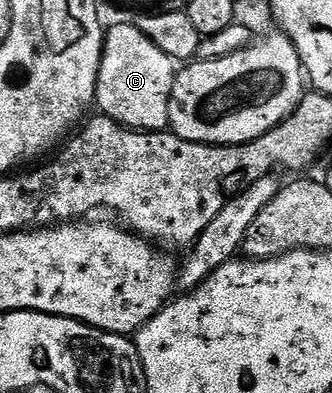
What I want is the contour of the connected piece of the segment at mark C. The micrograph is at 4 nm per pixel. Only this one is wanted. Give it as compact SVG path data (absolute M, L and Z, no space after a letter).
M135 22L116 23L107 28L104 37L104 52L100 58L98 81L96 82L96 102L99 114L109 115L116 123L130 127L133 131L162 131L168 127L170 117L170 93L178 74L177 64L146 33L136 27Z

